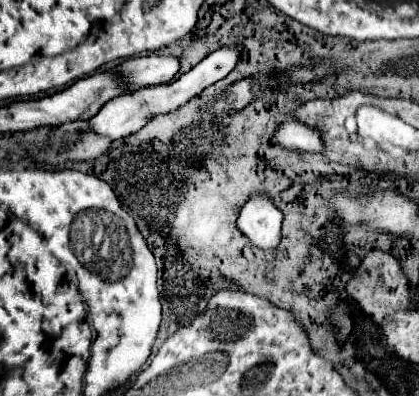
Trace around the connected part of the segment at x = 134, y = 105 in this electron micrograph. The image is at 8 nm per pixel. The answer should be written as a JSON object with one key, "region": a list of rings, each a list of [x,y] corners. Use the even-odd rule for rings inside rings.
{"region":[[[217,50],[213,54],[209,54],[207,58],[203,58],[193,70],[189,70],[187,74],[183,74],[179,80],[171,82],[171,84],[157,84],[157,86],[147,86],[129,94],[121,94],[111,98],[89,122],[91,128],[97,134],[107,134],[113,140],[115,138],[125,138],[129,134],[139,132],[151,118],[159,116],[159,114],[169,114],[173,110],[177,110],[179,106],[183,106],[185,102],[189,102],[191,98],[195,98],[197,94],[203,92],[203,88],[215,84],[217,80],[225,78],[233,68],[235,62],[239,60],[239,50]]]}

